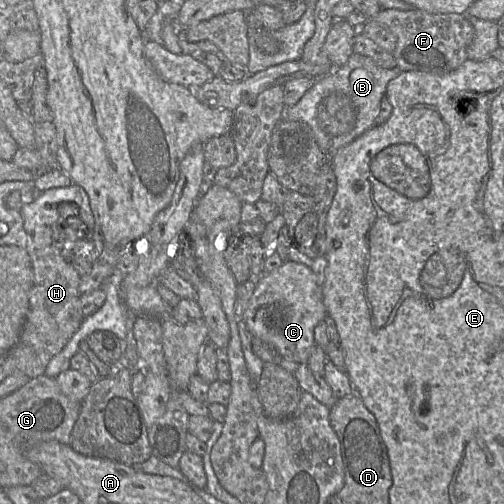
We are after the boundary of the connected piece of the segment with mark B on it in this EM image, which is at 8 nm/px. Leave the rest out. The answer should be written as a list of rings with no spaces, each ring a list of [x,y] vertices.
[[[353,53],[347,63],[317,79],[314,85],[295,105],[287,107],[284,118],[290,121],[306,123],[311,128],[321,151],[331,157],[339,148],[351,143],[375,125],[375,120],[380,112],[382,98],[386,95],[386,87],[389,81],[401,72],[397,66],[385,69],[378,66],[371,58]]]

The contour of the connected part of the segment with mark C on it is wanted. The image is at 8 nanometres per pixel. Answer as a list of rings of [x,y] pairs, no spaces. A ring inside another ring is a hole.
[[[287,260],[276,270],[257,279],[244,322],[252,336],[273,347],[282,358],[303,364],[308,363],[316,346],[315,327],[326,317],[323,284],[318,282],[310,267]]]

